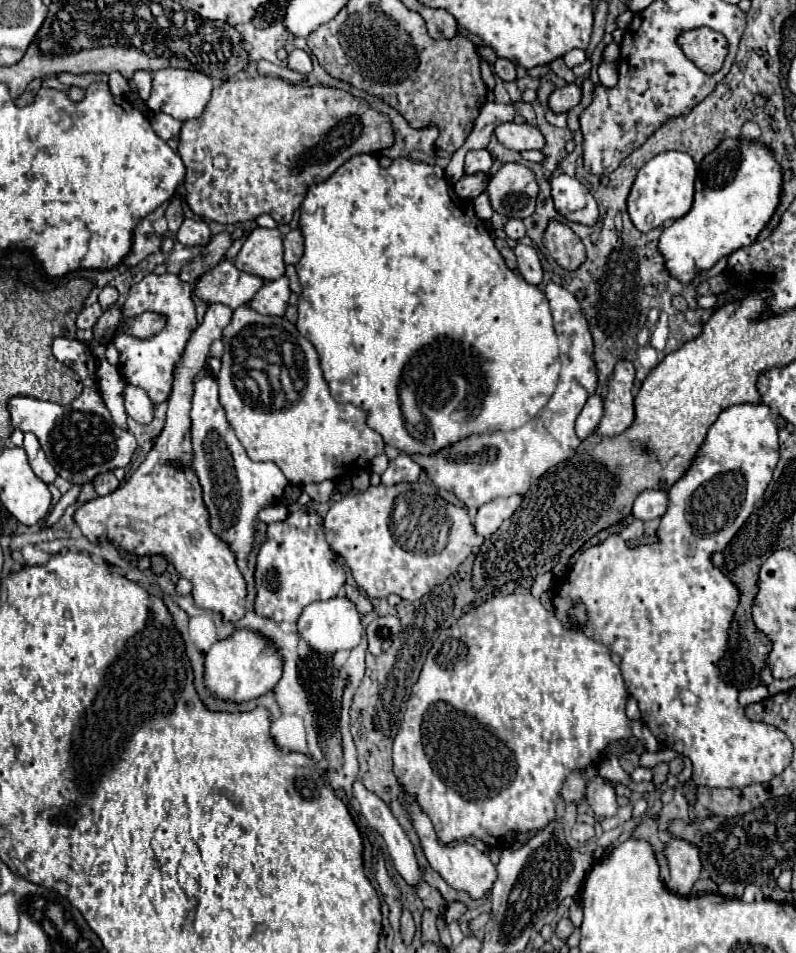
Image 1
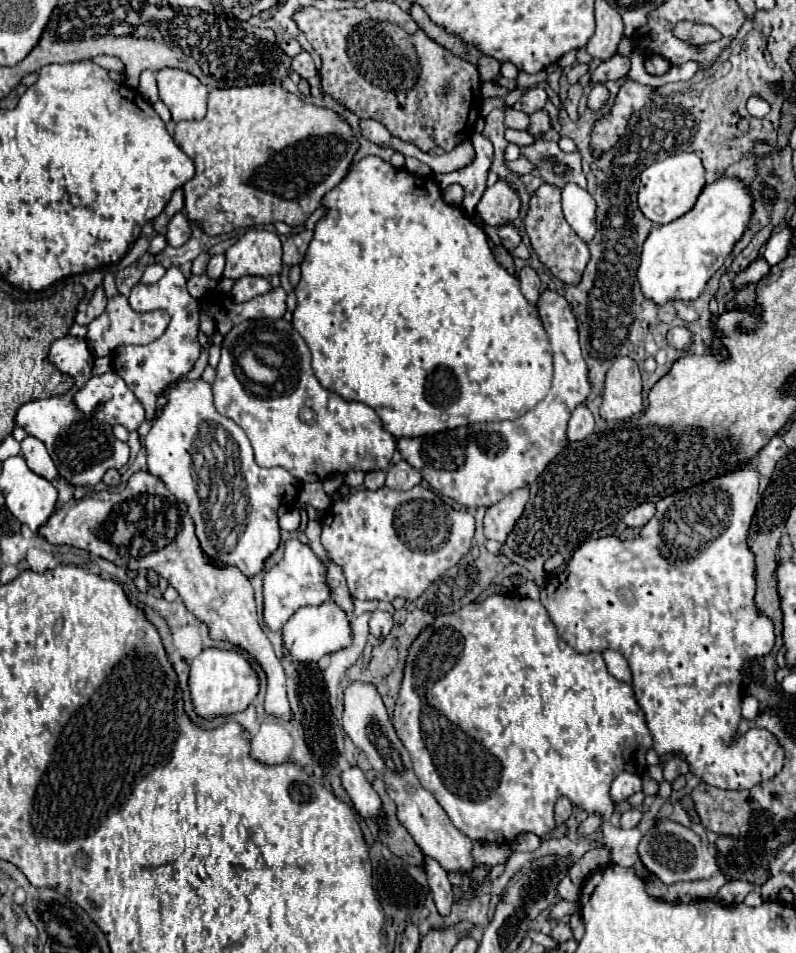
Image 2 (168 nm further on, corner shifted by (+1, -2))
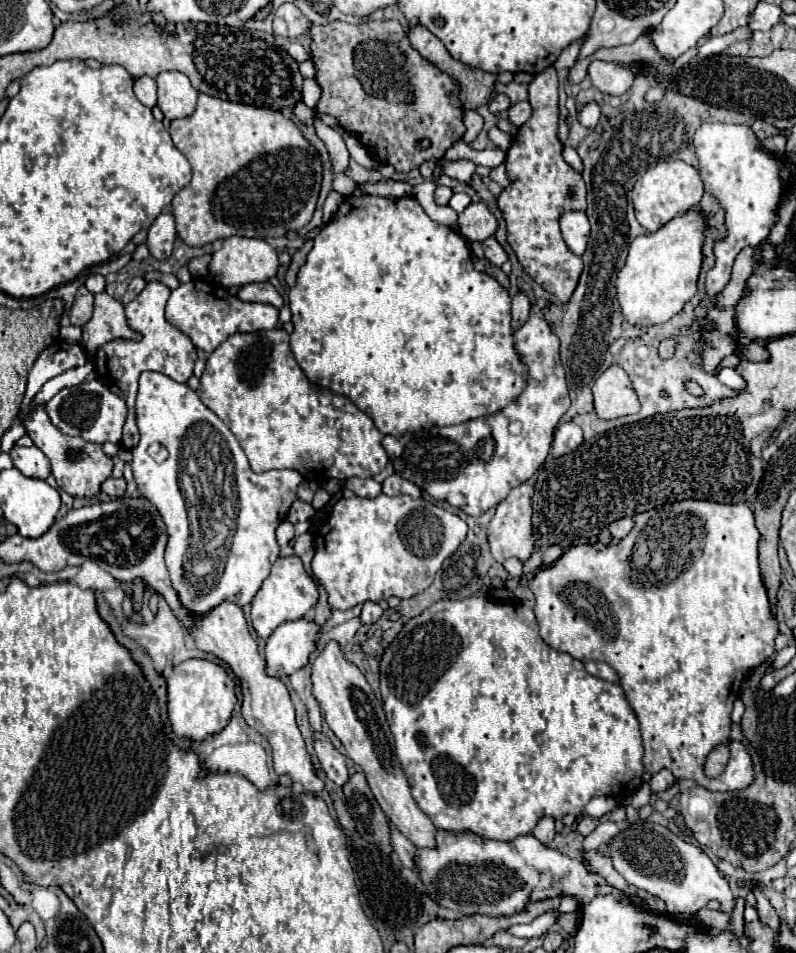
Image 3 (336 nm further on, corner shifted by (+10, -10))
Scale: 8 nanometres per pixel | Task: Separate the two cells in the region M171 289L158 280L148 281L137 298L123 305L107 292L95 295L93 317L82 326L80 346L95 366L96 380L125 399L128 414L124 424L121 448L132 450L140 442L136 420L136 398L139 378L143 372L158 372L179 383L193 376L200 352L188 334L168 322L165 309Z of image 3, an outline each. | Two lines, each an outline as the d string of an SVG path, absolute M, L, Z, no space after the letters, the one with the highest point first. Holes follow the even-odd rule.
M158 280L148 281L147 286L137 298L124 305L124 312L133 330L140 332L141 340L129 341L117 339L100 346L93 357L96 380L108 386L117 396L125 399L128 414L124 424L121 448L132 450L140 442L140 432L136 420L136 398L139 378L143 372L158 372L179 383L187 383L193 376L194 364L200 352L194 346L188 334L168 322L165 309L171 289Z
M107 292L95 295L93 317L82 326L80 346L89 359L93 359L100 346L117 339L138 341L140 332L129 326L122 301L112 298Z

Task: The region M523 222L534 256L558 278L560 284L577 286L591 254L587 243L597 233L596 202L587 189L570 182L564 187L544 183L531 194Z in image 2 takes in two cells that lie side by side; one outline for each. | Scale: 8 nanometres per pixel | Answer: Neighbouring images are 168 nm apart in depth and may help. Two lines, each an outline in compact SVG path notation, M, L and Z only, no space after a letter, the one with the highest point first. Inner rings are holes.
M570 182L561 187L561 208L570 227L584 242L589 243L597 233L596 202L587 189Z
M544 183L538 190L531 194L528 210L523 217L523 222L530 238L534 256L538 255L540 262L558 278L560 284L577 286L581 281L584 269L588 264L591 254L588 245L580 239L578 234L570 227L561 208L561 187Z

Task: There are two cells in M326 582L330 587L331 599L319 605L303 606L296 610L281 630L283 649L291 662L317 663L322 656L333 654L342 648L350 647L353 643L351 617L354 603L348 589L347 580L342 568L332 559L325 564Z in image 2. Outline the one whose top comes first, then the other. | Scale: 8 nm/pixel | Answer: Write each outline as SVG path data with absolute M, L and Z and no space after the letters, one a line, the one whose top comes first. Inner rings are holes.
M332 559L325 564L326 567L326 582L330 587L331 600L352 617L354 610L353 599L351 598L348 589L347 580L344 576L342 568L335 564Z
M331 599L319 605L303 606L296 610L280 632L286 656L297 664L317 663L326 654L350 647L353 643L350 619Z

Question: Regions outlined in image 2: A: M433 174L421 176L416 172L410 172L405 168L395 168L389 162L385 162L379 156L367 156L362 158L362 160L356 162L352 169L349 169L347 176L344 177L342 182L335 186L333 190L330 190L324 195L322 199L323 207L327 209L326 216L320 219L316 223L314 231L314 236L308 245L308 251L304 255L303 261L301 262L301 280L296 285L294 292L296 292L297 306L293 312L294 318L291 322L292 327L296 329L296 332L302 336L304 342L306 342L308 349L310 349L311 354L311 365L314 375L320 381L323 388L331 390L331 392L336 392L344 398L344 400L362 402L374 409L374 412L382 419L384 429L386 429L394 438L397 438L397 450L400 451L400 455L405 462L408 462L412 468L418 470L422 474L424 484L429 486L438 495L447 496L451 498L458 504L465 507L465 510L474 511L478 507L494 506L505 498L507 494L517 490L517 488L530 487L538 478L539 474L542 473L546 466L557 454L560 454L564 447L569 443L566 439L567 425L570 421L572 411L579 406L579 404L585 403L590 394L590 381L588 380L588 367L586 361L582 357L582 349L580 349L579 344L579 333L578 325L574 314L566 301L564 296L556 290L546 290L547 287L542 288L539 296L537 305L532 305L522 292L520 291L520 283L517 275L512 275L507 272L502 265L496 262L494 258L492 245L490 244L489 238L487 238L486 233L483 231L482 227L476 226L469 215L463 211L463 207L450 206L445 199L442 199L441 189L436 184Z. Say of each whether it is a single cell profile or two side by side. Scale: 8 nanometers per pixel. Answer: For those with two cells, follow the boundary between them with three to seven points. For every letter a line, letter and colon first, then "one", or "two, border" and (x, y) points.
A: two, border (536, 305), (552, 358), (551, 383), (536, 405), (513, 420), (475, 422), (397, 439)

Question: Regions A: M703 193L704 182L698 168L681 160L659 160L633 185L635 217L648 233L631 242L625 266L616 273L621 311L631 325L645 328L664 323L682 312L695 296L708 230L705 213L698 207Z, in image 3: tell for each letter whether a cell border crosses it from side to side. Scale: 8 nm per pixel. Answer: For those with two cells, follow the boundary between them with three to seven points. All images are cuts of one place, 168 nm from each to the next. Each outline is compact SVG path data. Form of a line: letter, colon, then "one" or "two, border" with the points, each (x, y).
A: two, border (697, 207), (687, 209), (669, 219), (656, 230), (648, 233)

